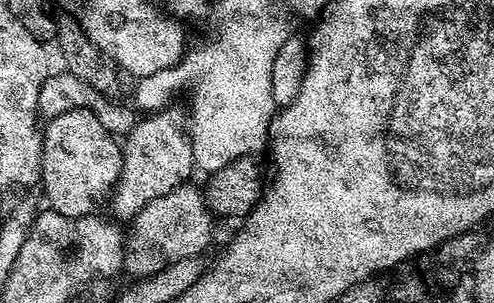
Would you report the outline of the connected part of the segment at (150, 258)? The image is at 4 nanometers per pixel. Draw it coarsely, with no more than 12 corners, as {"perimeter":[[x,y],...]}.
{"perimeter":[[199,186],[144,201],[125,230],[125,266],[153,274],[207,234]]}

